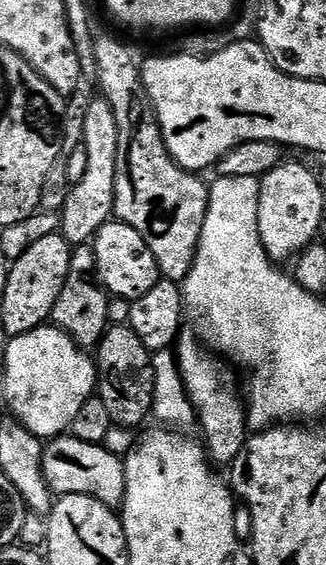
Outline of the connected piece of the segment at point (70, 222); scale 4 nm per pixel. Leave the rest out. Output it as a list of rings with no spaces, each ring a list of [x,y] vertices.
[[[102,98],[92,99],[85,110],[85,126],[83,127],[83,143],[81,147],[85,154],[89,154],[87,169],[81,182],[71,185],[71,192],[59,218],[59,232],[65,237],[67,243],[72,246],[83,246],[94,241],[95,236],[101,230],[101,226],[112,219],[115,211],[115,187],[117,186],[117,142],[119,131],[117,130],[117,114],[113,114],[113,106]]]

